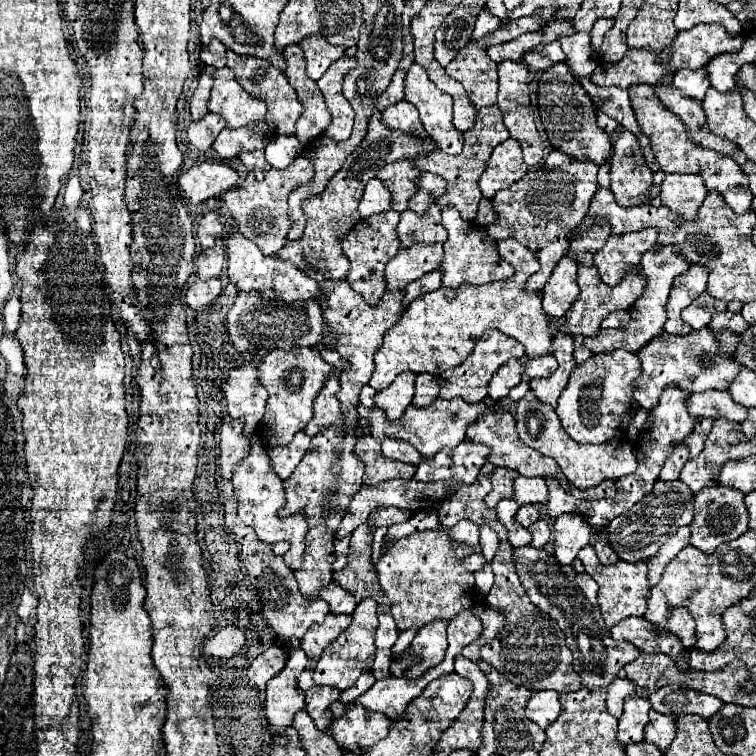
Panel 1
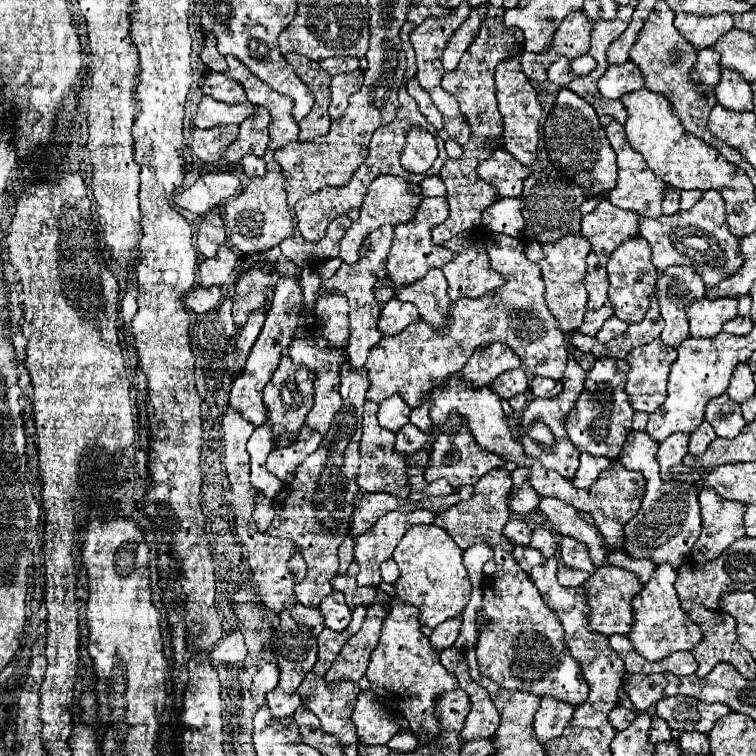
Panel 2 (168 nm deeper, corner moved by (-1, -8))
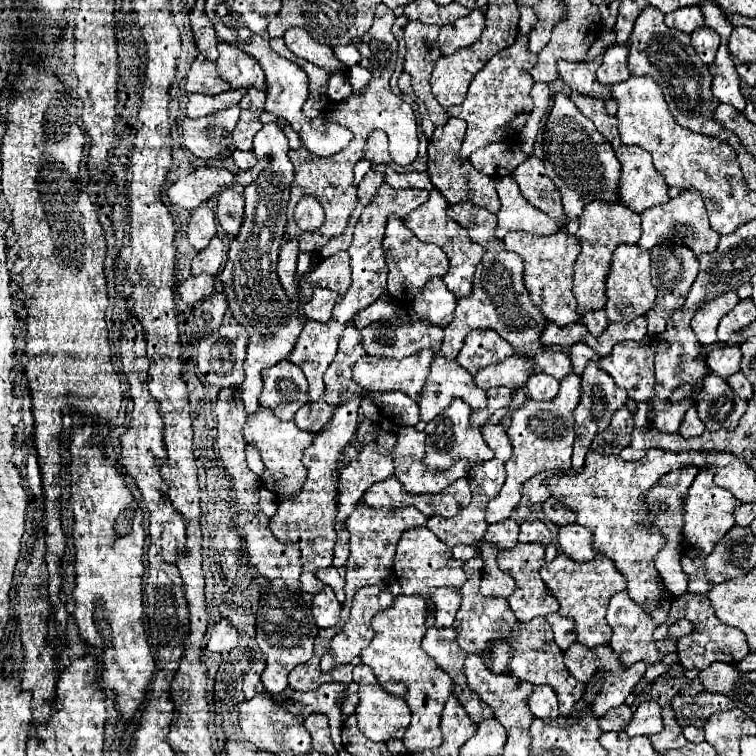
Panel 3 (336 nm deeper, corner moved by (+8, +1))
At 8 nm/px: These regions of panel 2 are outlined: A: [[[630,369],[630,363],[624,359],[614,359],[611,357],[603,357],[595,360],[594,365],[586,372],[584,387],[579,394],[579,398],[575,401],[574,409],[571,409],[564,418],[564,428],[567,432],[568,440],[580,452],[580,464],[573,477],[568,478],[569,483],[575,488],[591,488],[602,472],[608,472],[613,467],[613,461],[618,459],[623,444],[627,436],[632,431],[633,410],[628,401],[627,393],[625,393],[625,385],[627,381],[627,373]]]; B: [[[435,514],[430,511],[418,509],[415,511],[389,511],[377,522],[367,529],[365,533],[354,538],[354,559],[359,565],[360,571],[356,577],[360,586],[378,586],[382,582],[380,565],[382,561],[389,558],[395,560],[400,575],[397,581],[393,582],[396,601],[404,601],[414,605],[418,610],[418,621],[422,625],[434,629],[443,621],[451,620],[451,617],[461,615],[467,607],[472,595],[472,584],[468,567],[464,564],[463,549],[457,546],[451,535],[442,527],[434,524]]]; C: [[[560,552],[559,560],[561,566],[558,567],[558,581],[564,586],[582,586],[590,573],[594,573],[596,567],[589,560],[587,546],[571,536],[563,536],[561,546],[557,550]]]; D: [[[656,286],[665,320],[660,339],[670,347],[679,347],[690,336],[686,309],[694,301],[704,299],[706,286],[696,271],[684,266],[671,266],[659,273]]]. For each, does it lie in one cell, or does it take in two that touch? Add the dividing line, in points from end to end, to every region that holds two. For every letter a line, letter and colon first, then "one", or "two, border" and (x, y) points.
A: two, border (580, 453), (584, 451), (594, 455), (606, 456), (613, 460)
B: two, border (433, 524), (418, 523), (411, 526), (394, 546), (391, 554), (392, 557)
C: two, border (561, 565), (571, 569), (586, 570), (589, 573)
D: one

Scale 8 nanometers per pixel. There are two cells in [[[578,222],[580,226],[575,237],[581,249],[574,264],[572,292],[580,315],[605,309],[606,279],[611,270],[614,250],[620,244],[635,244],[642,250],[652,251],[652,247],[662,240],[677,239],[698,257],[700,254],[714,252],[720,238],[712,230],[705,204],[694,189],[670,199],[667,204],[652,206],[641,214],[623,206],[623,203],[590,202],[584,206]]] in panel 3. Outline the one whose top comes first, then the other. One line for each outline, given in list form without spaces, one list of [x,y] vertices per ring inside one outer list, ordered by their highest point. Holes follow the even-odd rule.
[[[694,189],[670,199],[667,204],[652,206],[641,213],[641,236],[637,246],[642,250],[652,251],[655,244],[660,244],[665,239],[677,239],[690,248],[696,256],[714,252],[718,247],[720,235],[710,226],[707,210],[702,198]]]
[[[604,201],[590,202],[584,206],[578,219],[580,226],[575,233],[580,254],[573,269],[572,292],[577,301],[580,315],[605,309],[607,303],[606,279],[611,270],[614,250],[620,244],[635,244],[641,236],[641,214],[623,206],[623,203],[609,204]]]

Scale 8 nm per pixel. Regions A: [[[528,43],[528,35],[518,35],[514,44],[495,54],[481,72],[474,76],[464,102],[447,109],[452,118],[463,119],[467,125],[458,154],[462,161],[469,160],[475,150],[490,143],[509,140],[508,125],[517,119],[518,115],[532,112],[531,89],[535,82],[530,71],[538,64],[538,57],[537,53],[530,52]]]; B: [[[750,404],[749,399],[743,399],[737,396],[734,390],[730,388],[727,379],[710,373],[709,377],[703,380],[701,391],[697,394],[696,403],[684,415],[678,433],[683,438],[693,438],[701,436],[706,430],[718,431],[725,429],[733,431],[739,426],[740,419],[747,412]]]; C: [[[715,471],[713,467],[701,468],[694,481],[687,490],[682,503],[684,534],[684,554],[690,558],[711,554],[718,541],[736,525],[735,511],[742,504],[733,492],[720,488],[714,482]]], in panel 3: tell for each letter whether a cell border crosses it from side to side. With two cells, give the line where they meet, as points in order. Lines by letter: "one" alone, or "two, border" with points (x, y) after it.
A: one
B: two, border (695, 404), (698, 417), (706, 429)
C: one

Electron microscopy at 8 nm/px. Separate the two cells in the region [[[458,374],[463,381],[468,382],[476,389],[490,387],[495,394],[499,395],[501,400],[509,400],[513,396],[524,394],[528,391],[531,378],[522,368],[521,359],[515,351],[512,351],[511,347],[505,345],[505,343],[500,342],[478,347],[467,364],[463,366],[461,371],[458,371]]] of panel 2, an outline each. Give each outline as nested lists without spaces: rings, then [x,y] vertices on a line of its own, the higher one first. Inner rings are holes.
[[[491,343],[478,347],[467,364],[458,371],[459,376],[472,387],[490,387],[502,373],[522,368],[520,357],[505,343]]]
[[[524,368],[514,369],[499,375],[491,383],[490,389],[499,395],[501,400],[509,400],[513,396],[519,396],[519,394],[524,394],[528,391],[530,378]]]

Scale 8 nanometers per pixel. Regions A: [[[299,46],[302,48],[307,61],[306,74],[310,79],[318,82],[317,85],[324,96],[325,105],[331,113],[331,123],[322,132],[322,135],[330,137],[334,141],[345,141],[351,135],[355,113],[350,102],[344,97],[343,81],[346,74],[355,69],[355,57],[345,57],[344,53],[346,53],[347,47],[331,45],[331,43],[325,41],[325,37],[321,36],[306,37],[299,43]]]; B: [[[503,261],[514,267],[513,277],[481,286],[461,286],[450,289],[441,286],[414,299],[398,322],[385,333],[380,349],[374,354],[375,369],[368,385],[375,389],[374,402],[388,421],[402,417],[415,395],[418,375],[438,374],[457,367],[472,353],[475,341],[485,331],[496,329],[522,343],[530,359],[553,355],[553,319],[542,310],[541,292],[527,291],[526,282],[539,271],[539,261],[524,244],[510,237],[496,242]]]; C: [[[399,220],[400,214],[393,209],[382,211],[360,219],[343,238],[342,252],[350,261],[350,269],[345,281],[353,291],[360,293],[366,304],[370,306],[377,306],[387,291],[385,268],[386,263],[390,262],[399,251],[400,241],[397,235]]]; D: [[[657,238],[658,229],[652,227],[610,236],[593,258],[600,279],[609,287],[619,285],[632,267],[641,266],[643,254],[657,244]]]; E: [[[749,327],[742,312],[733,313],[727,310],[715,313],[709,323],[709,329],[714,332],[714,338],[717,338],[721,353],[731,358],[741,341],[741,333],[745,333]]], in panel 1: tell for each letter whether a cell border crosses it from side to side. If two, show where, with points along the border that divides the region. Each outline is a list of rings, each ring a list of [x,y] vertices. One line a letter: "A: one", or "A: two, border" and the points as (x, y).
A: two, border (344, 56), (336, 60), (318, 81)
B: two, border (417, 375), (405, 370), (384, 388), (377, 391)
C: one
D: one
E: two, border (714, 332), (726, 329), (740, 334)

